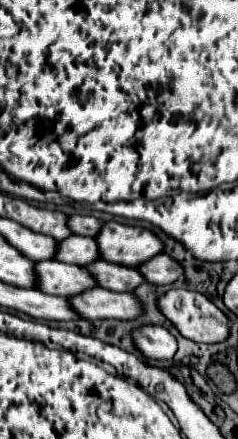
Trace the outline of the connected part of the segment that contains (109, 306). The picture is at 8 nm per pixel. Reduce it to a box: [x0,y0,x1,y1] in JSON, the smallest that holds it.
[67,287,141,319]

